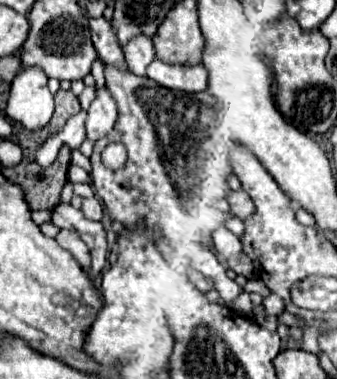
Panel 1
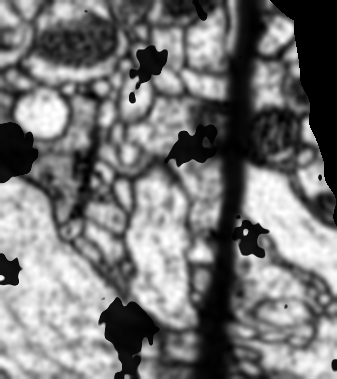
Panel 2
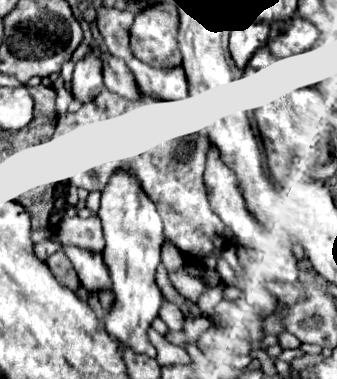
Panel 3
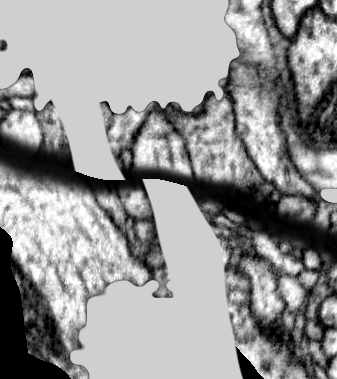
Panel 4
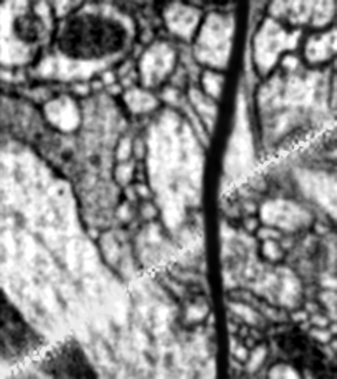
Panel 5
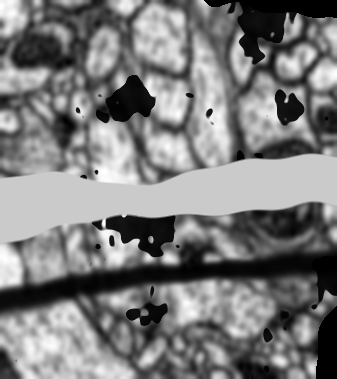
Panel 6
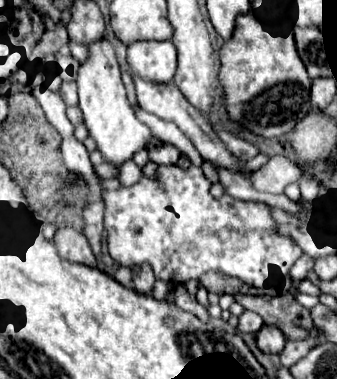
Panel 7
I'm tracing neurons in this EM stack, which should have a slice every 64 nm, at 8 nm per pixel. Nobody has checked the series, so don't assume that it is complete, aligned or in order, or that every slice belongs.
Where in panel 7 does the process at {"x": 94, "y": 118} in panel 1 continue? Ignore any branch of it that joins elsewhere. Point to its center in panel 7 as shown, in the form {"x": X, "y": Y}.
{"x": 86, "y": 27}

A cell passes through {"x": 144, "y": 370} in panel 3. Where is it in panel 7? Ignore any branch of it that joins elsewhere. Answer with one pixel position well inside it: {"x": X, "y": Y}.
{"x": 143, "y": 275}

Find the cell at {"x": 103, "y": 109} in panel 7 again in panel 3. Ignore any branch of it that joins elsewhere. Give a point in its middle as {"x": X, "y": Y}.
{"x": 134, "y": 234}

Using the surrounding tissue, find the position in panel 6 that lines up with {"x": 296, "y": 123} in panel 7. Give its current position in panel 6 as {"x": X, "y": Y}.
{"x": 301, "y": 243}

